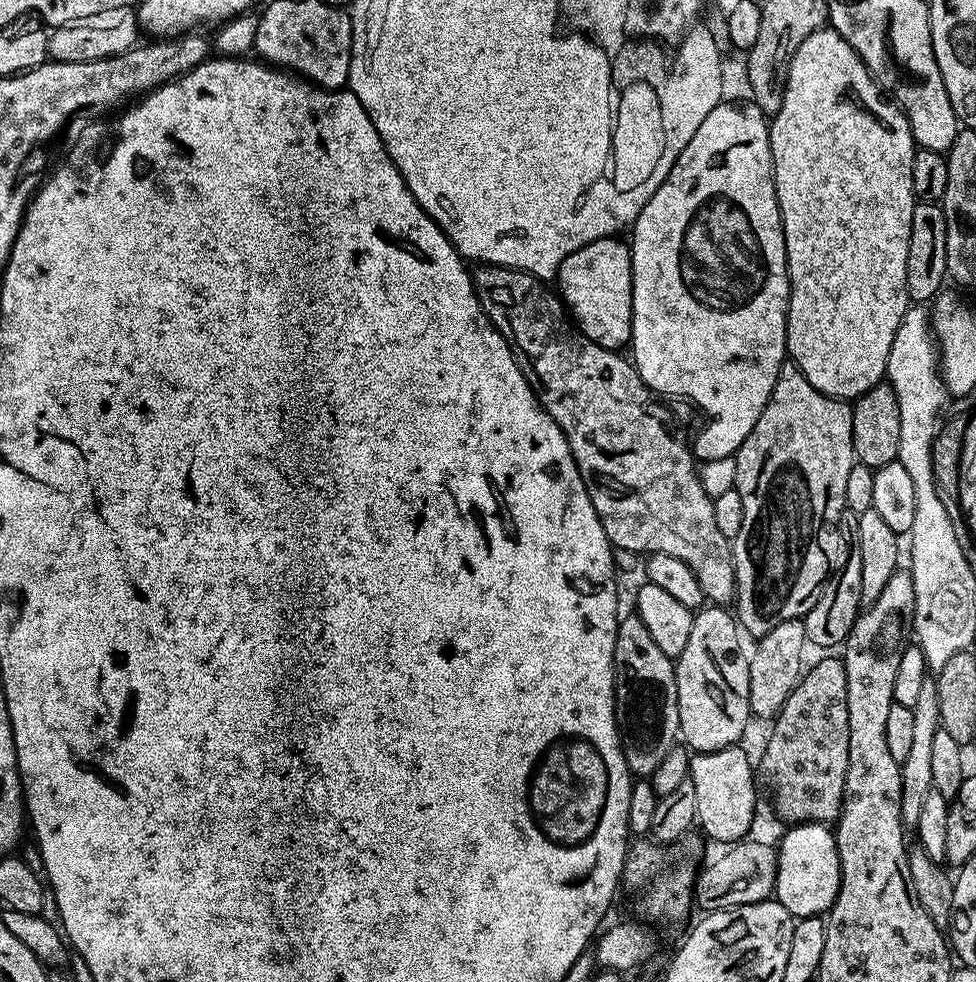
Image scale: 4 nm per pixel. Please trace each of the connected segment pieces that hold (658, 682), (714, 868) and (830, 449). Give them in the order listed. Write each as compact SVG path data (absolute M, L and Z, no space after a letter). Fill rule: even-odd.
M635 614L626 615L616 627L614 642L614 662L616 663L616 722L620 730L620 742L626 758L628 771L636 778L650 778L662 758L677 747L680 734L678 722L678 686L676 685L676 669L673 657L662 654L662 649L650 638L650 630L646 630L646 622Z
M745 838L723 849L717 860L699 869L694 885L694 904L705 913L720 912L723 908L737 908L769 899L776 891L777 849L760 840Z
M786 362L780 368L774 390L758 418L754 422L754 430L742 442L735 454L737 460L737 476L735 487L742 498L742 530L731 540L732 561L734 562L734 578L736 579L736 598L734 615L743 631L759 638L770 633L774 626L790 619L803 618L810 610L814 610L814 602L822 598L824 585L832 575L834 566L840 563L840 515L846 511L846 481L850 475L850 466L854 462L852 454L852 404L846 400L838 400L835 396L822 394L802 374L795 364Z

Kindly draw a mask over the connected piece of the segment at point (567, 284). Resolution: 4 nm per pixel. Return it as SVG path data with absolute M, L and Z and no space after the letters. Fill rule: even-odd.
M620 238L595 240L582 250L570 254L566 262L562 262L558 273L559 295L563 303L570 309L571 319L577 328L598 346L613 350L624 350L632 343L632 250Z

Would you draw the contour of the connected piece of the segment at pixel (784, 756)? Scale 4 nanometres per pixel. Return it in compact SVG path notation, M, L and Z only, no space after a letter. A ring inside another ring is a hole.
M832 654L825 660L820 660L812 669L805 671L798 680L795 688L786 698L781 710L775 716L772 725L772 733L768 736L768 741L764 744L764 753L760 756L760 764L758 760L758 772L768 783L768 788L772 791L772 804L776 807L776 812L785 820L785 825L795 826L798 824L814 823L831 825L838 817L842 810L842 802L844 801L844 787L846 786L846 770L848 769L848 759L850 758L850 722L848 721L848 707L846 706L846 670L844 669L843 659L832 657Z

